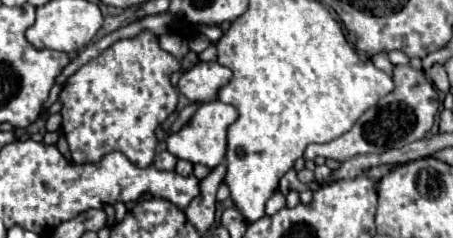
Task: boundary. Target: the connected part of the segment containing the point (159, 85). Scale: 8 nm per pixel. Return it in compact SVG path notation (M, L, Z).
M142 31L132 39L120 39L106 51L102 51L96 59L80 67L72 77L68 77L66 87L60 93L62 101L62 129L66 141L70 145L72 159L76 163L94 163L106 153L120 151L124 153L136 167L148 167L154 161L156 153L156 127L166 121L168 115L174 113L178 103L178 93L170 85L170 75L180 69L180 63L170 53L158 47L156 35L150 31Z

